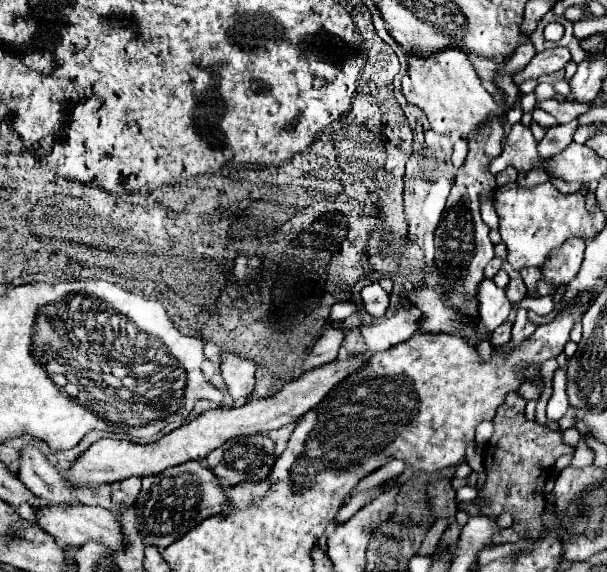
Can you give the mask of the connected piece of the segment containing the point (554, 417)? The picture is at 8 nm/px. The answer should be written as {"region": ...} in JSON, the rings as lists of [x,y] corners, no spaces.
{"region":[[[558,369],[554,373],[554,393],[548,401],[546,415],[550,421],[558,421],[568,409],[570,409],[570,403],[566,397],[566,369]]]}

